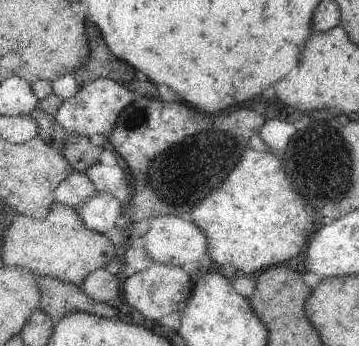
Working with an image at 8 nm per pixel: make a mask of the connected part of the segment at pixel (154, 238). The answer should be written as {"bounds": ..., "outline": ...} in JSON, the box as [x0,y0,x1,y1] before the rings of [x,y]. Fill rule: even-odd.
{"bounds":[144,216,208,266],"outline":[[[159,216],[150,223],[144,247],[155,262],[182,266],[208,253],[208,235],[189,217]]]}

